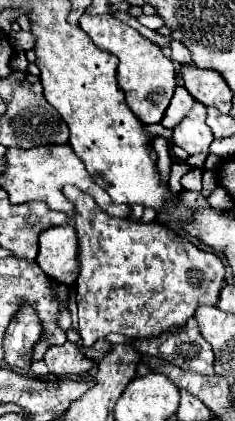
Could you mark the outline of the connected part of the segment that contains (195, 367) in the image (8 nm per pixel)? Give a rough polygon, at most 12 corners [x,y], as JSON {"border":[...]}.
{"border":[[196,319],[144,339],[146,355],[214,375],[214,353]]}

